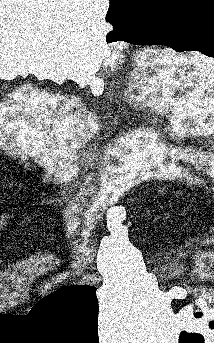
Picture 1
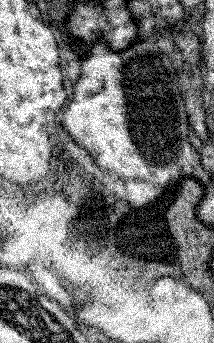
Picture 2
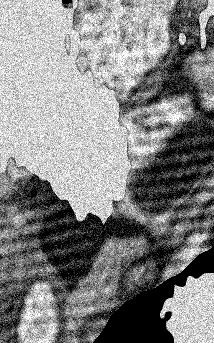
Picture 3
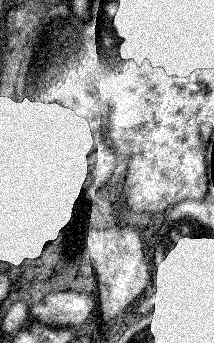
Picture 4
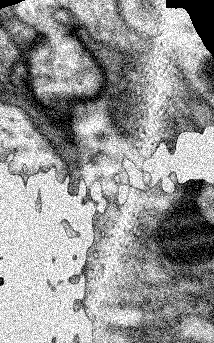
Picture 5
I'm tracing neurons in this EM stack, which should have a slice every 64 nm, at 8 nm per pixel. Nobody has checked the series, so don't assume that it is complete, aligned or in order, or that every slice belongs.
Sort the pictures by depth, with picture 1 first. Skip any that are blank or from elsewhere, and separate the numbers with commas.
1, 4, 2, 3, 5

